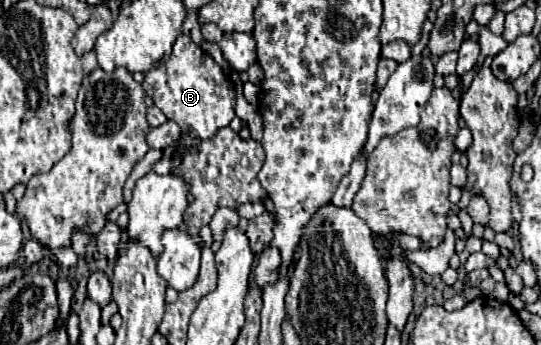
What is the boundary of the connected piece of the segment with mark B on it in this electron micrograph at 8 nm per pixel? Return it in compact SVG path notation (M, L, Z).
M180 34L174 42L170 58L146 72L146 78L142 82L144 92L154 100L154 104L166 114L168 120L174 120L180 124L182 132L200 138L210 140L220 128L228 126L234 114L234 86L228 76L224 76L222 68L212 60L210 54L202 52L200 46L196 46L188 36Z

